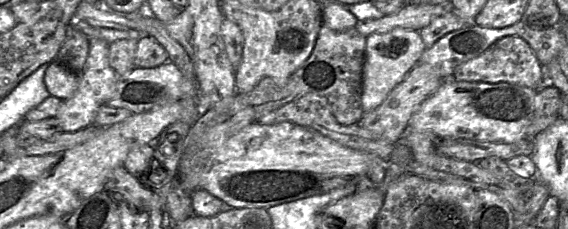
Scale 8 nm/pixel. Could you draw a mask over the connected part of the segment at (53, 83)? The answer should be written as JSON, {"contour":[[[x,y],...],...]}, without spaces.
{"contour":[[[55,61],[48,65],[44,75],[46,89],[51,96],[61,100],[71,98],[80,85],[81,74]]]}

